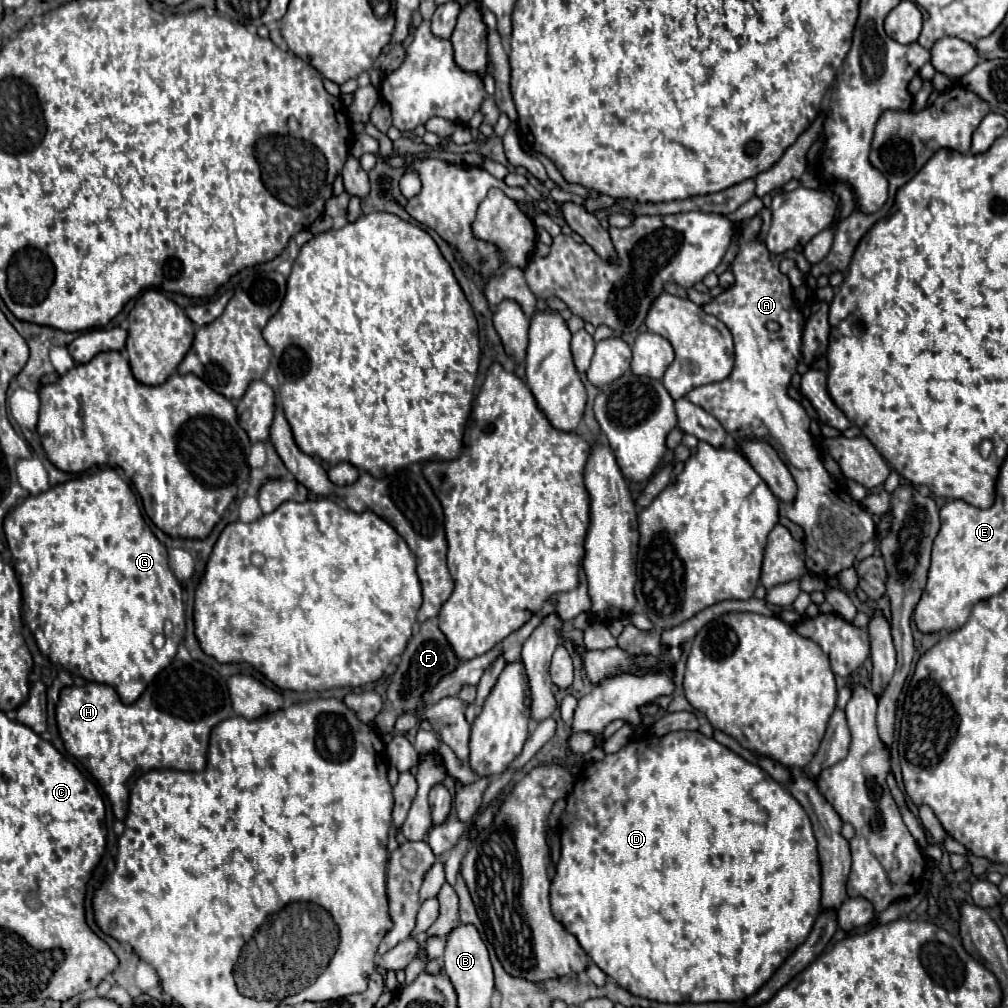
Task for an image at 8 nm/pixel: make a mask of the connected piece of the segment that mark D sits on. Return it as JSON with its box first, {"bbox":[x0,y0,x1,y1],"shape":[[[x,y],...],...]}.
{"bbox":[551,731,821,1003],"shape":[[[671,731],[663,737],[647,733],[643,737],[635,737],[623,749],[619,749],[617,753],[609,753],[601,761],[587,763],[581,769],[581,773],[577,775],[575,787],[573,787],[571,795],[567,797],[567,807],[565,807],[565,811],[561,815],[561,823],[559,823],[559,827],[561,827],[561,859],[557,863],[557,871],[555,871],[555,877],[551,881],[551,909],[553,909],[553,915],[557,917],[557,921],[561,921],[565,925],[565,929],[569,933],[573,933],[577,937],[579,945],[585,949],[585,953],[591,957],[591,961],[633,995],[639,995],[639,997],[645,997],[645,999],[651,999],[651,1001],[661,1001],[661,1003],[707,1003],[707,1001],[747,999],[753,993],[757,993],[771,979],[771,975],[781,967],[781,963],[789,957],[789,953],[793,953],[793,949],[797,949],[797,945],[801,945],[807,939],[807,935],[809,935],[809,931],[811,931],[811,927],[813,927],[813,923],[815,923],[815,919],[821,911],[821,869],[819,869],[819,857],[817,857],[817,841],[813,837],[811,823],[807,827],[807,819],[809,817],[803,811],[803,807],[799,805],[799,801],[781,783],[777,783],[773,777],[769,777],[761,767],[745,761],[743,757],[739,757],[737,753],[727,749],[725,745],[717,743],[713,737],[703,735],[701,731]]]}

